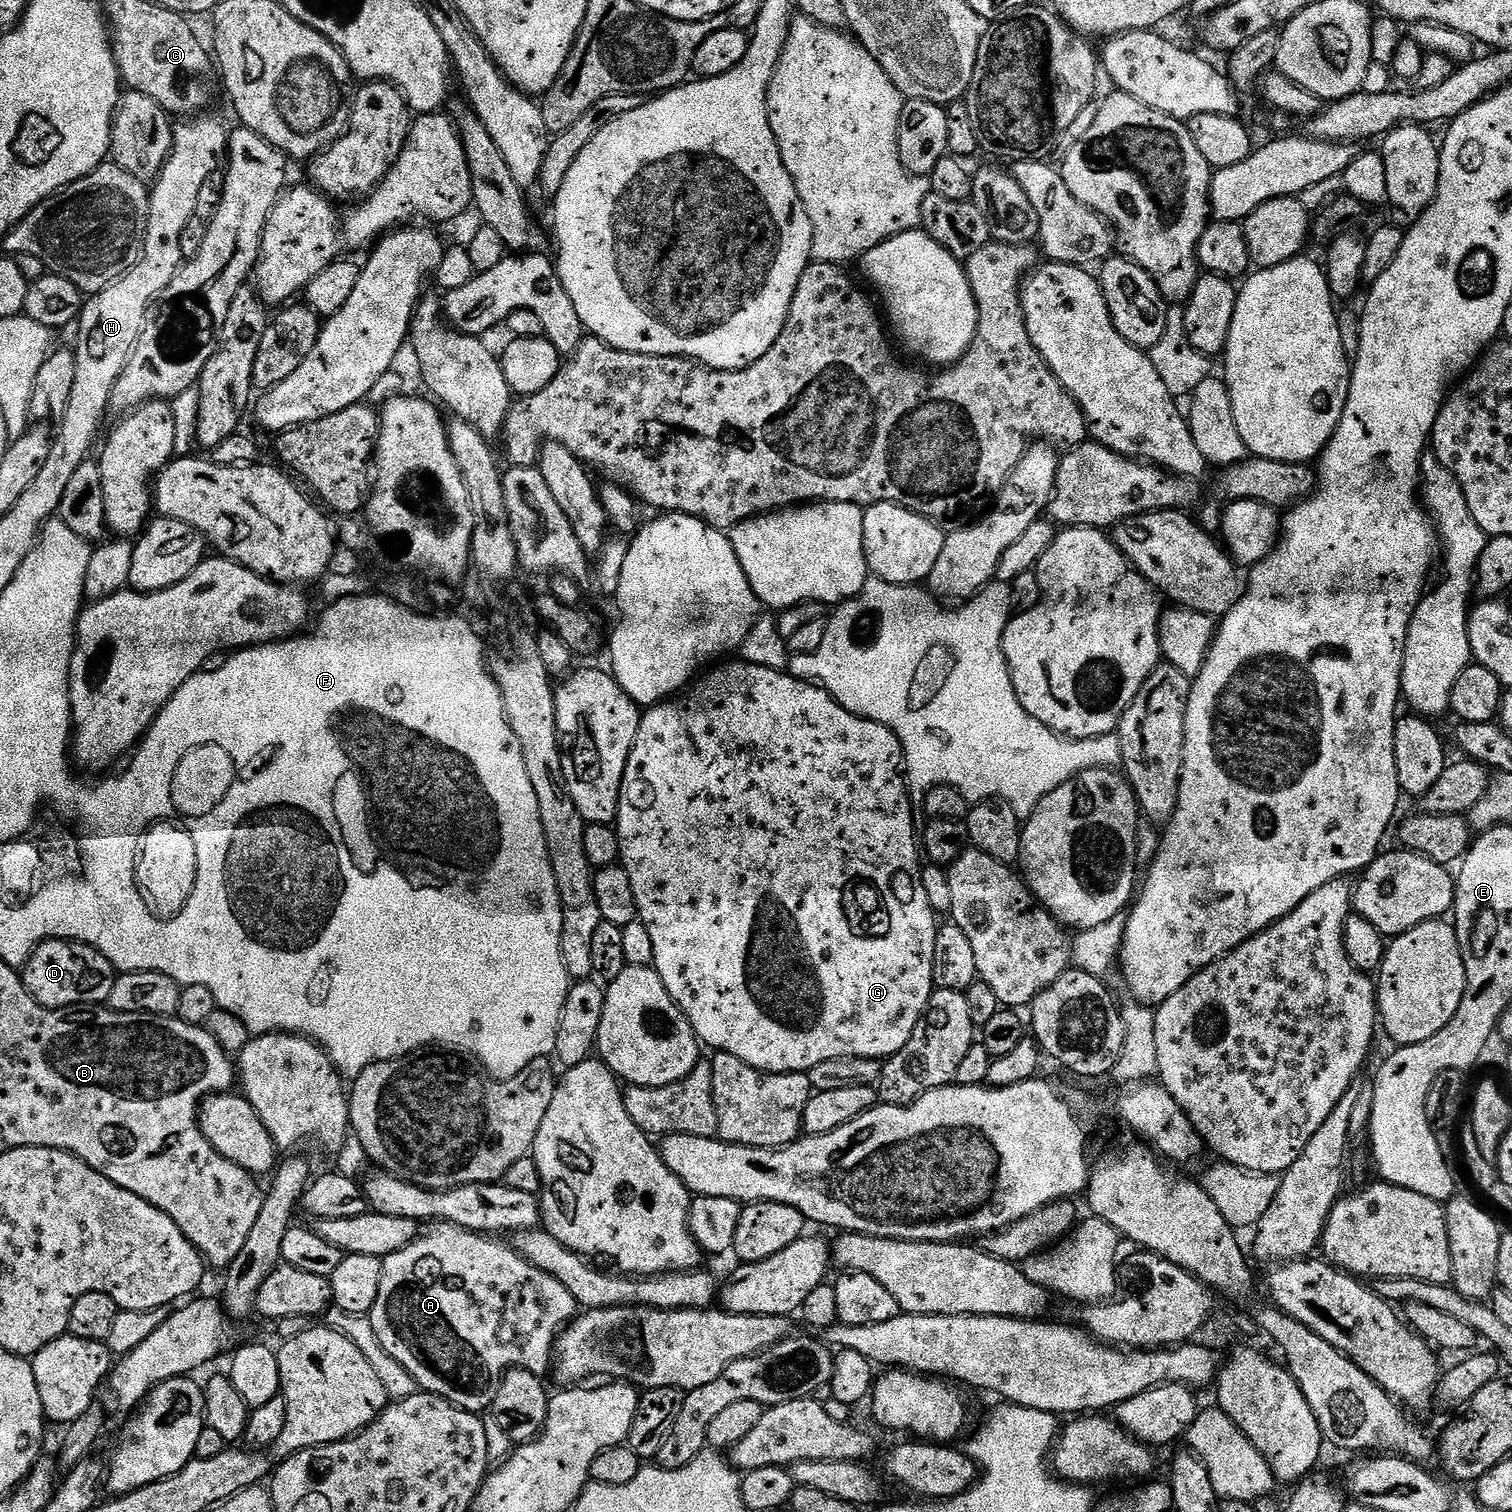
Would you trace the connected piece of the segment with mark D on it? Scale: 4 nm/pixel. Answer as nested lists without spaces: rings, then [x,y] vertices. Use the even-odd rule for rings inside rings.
[[[44,940],[23,966],[24,988],[36,1004],[44,1008],[100,1006],[110,998],[118,973],[108,959],[88,944],[67,940]]]

